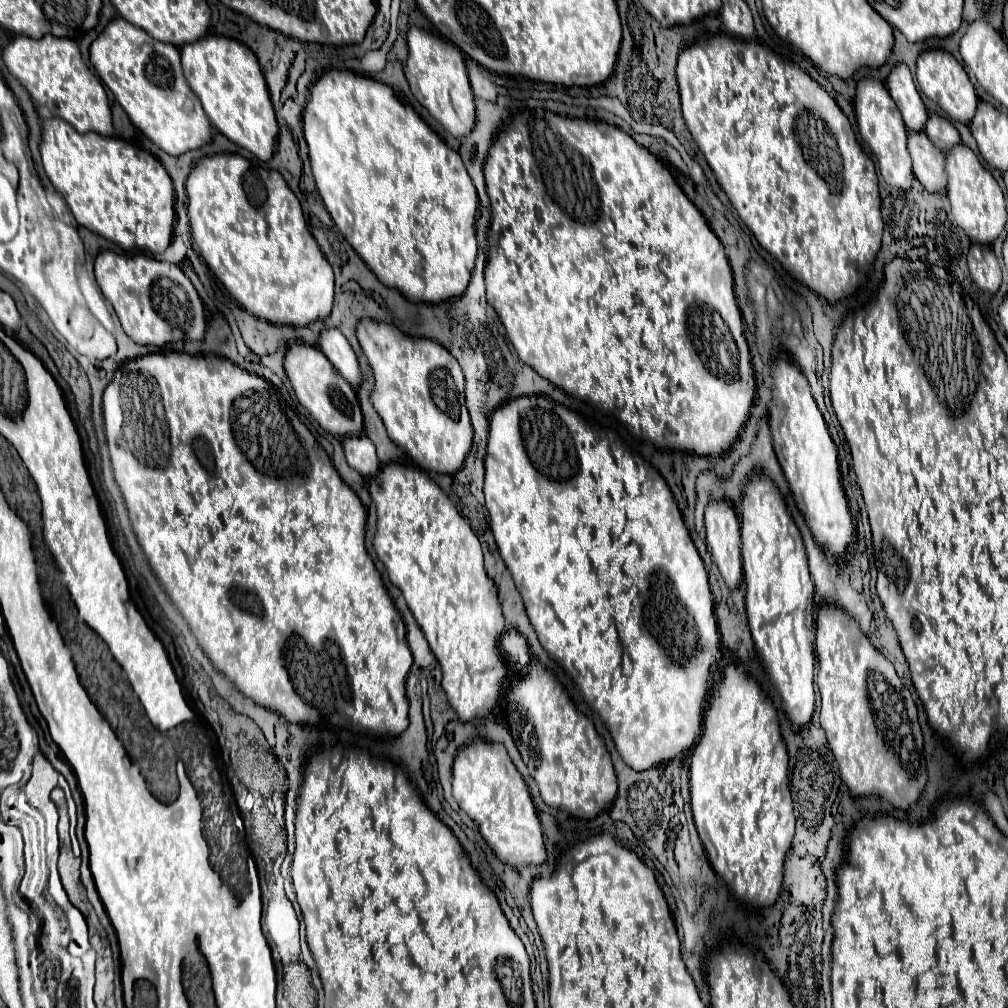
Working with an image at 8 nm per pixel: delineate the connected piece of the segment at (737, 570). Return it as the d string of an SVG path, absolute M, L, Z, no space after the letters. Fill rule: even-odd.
M711 499L705 507L705 531L713 561L717 563L727 587L735 589L743 579L741 535L735 507L723 499Z

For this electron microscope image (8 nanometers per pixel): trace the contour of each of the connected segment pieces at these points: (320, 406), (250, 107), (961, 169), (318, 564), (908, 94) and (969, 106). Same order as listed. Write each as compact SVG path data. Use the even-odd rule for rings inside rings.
M293 343L285 353L285 371L295 389L299 403L313 415L313 419L331 435L345 437L363 433L363 417L353 387L335 371L331 361L307 343Z
M206 35L201 41L181 47L181 63L185 79L199 97L211 125L261 161L269 161L275 149L277 119L255 53L235 39Z
M963 143L955 145L947 153L947 197L951 201L951 211L959 227L971 237L971 241L981 245L991 245L1003 231L1007 223L1007 211L1005 211L1005 197L999 189L995 177L981 165L979 157Z
M155 353L155 355L145 355L145 357L135 359L133 365L137 365L135 369L139 373L151 375L161 389L163 409L165 409L165 417L169 425L171 451L169 451L169 457L163 463L159 463L155 461L159 459L155 455L155 447L149 447L149 451L153 453L151 461L141 461L137 457L141 449L131 447L131 443L125 437L123 427L119 427L119 417L115 415L111 417L109 411L105 411L103 419L105 419L105 435L107 435L107 445L109 445L111 463L113 463L113 475L125 499L137 541L153 573L161 581L165 593L169 593L169 599L173 601L173 605L179 609L179 613L187 621L189 629L193 631L195 639L199 641L201 649L207 653L211 663L227 679L231 679L245 697L253 699L261 707L267 707L279 713L283 719L291 723L299 723L299 725L329 723L337 727L355 725L355 727L365 727L373 733L401 735L407 729L405 679L413 663L411 651L405 641L405 623L399 611L395 609L391 597L387 595L379 571L375 569L373 561L369 559L365 551L367 511L361 505L359 497L341 481L329 455L311 435L311 431L299 421L299 417L295 417L293 411L289 415L287 403L279 397L277 389L273 389L269 381L261 379L259 375L247 373L245 369L231 363L229 359L225 359L225 365L223 365L223 361L217 357L211 357L211 361L207 361L207 357L193 357L187 353L163 353L163 355Z
M905 63L893 65L893 69L887 77L887 89L889 89L895 105L899 107L907 129L921 131L927 121L927 109L915 87L913 75Z
M929 49L929 51L921 53L917 59L917 81L919 81L921 91L933 103L937 103L951 119L961 121L961 123L969 123L971 117L975 115L975 107L979 103L977 95L975 95L975 87L969 81L969 75L961 67L961 63L949 51Z

